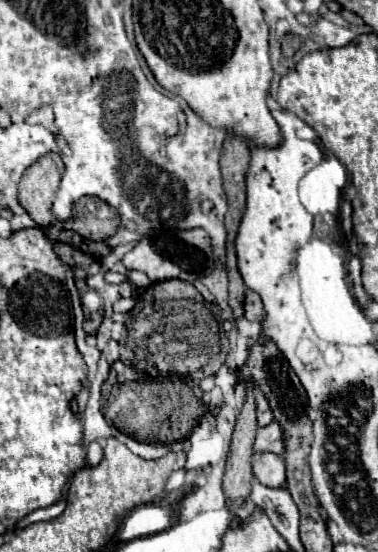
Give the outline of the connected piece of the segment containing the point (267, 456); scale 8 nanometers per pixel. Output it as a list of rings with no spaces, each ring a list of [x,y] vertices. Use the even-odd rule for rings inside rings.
[[[262,453],[254,457],[254,477],[262,483],[262,485],[270,485],[270,487],[282,487],[286,483],[286,475],[284,475],[284,459],[274,455],[274,453]]]

